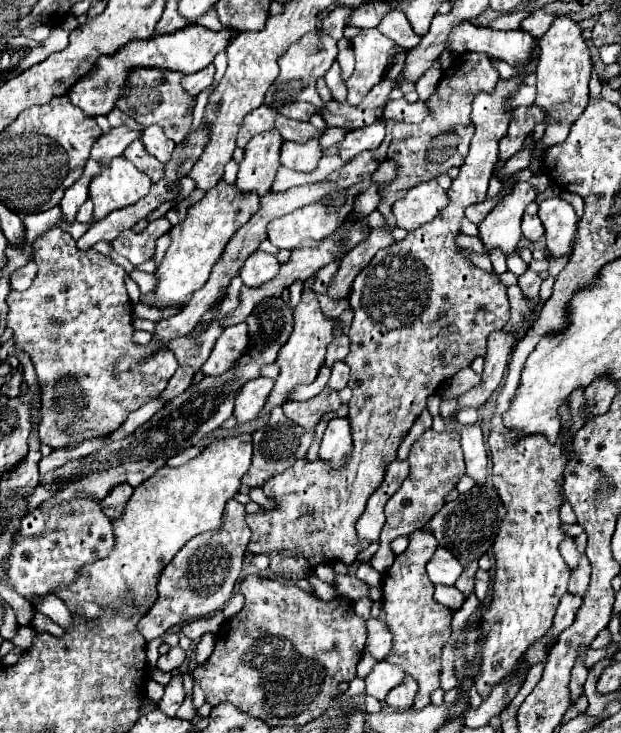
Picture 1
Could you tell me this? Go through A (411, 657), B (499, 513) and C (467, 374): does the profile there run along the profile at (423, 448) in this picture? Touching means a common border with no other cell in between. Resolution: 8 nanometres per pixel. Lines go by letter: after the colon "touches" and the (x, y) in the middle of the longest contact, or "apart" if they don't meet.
A: touches (390, 566)
B: touches (435, 513)
C: apart

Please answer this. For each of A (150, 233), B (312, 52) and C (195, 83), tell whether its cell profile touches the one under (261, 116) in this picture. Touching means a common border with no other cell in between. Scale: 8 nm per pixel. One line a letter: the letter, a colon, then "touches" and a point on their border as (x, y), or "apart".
A: apart
B: touches (269, 107)
C: apart

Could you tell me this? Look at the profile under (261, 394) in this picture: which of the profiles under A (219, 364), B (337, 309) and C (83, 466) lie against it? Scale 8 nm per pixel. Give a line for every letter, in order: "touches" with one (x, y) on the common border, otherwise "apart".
A: apart
B: apart
C: touches (240, 392)

